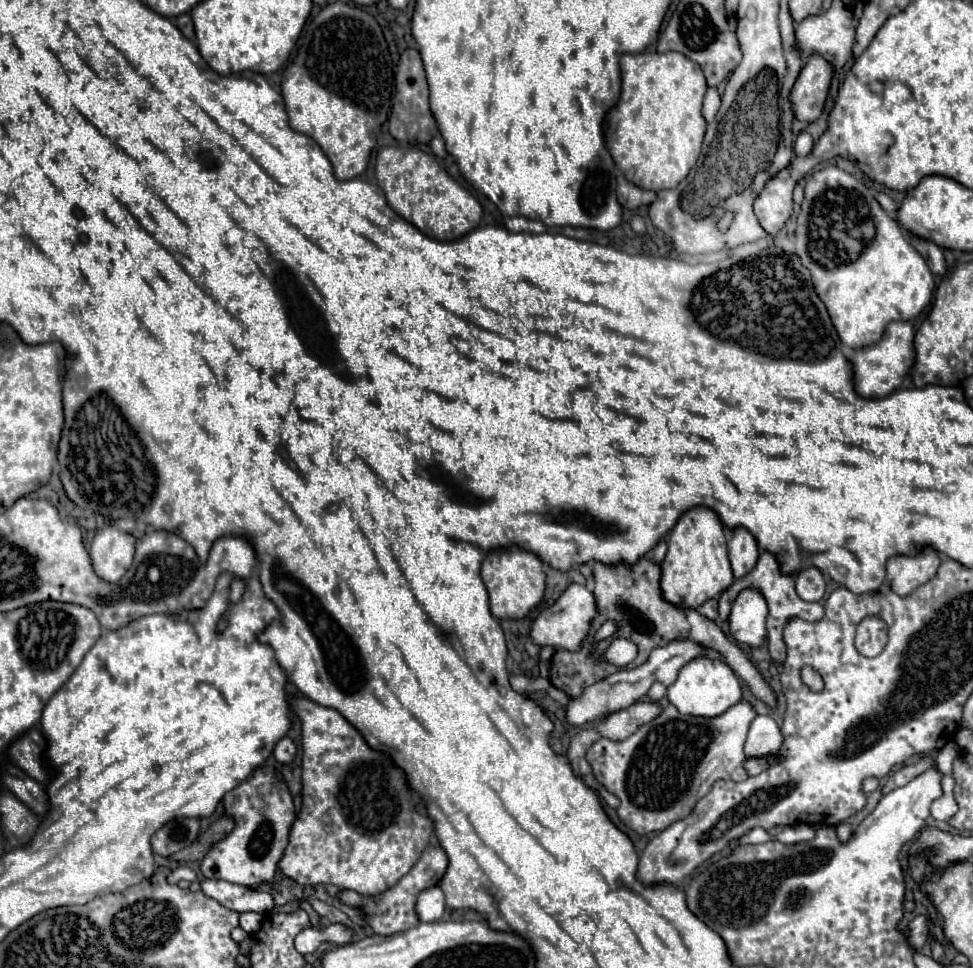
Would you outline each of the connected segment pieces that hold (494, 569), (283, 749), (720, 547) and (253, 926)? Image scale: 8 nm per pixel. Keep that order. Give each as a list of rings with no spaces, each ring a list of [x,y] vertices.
[[[510,547],[512,551],[494,551],[488,553],[488,557],[482,563],[482,579],[488,589],[490,597],[490,611],[496,619],[522,619],[528,615],[532,607],[536,607],[544,595],[544,573],[542,573],[542,561],[528,551],[518,551],[518,547]]]
[[[282,737],[282,739],[276,743],[276,747],[274,747],[274,757],[276,757],[276,761],[280,761],[280,763],[290,763],[290,761],[294,759],[294,755],[296,755],[296,745],[294,745],[294,741],[292,741],[290,737]]]
[[[706,507],[688,509],[670,531],[668,539],[668,553],[660,563],[662,577],[660,589],[668,603],[680,609],[698,609],[708,599],[720,597],[730,583],[734,583],[734,575],[730,569],[728,553],[726,553],[726,537],[724,527],[718,515]]]
[[[240,913],[240,927],[246,931],[246,933],[254,933],[258,931],[258,927],[262,927],[262,915],[260,913]]]

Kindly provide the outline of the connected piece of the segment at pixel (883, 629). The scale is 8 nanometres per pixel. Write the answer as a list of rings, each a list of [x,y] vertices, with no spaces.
[[[878,617],[862,619],[856,631],[856,649],[862,655],[866,657],[878,655],[886,647],[886,641],[888,641],[888,627],[886,623],[882,623],[882,619]]]

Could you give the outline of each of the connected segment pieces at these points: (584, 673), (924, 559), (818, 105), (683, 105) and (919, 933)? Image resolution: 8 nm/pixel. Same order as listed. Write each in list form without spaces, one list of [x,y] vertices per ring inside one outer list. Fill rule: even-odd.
[[[584,647],[576,653],[558,649],[550,661],[550,683],[562,689],[570,699],[576,699],[586,687],[616,671],[618,667],[612,667],[604,661],[596,661],[596,667],[588,667],[588,651]]]
[[[922,549],[916,557],[892,557],[886,565],[886,581],[900,597],[910,595],[928,583],[940,567],[940,557],[932,549]]]
[[[818,53],[810,55],[790,93],[792,109],[800,121],[816,121],[824,111],[832,81],[832,65]]]
[[[648,51],[624,53],[620,57],[620,75],[620,99],[606,117],[614,163],[628,181],[642,189],[674,189],[694,167],[706,133],[702,101],[708,85],[702,69],[678,51]]]
[[[924,915],[916,917],[912,923],[910,923],[910,933],[908,933],[908,941],[914,949],[920,949],[924,945],[928,937],[928,919]]]

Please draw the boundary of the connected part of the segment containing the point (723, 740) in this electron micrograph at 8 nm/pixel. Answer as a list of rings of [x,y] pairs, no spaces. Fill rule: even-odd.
[[[740,701],[734,707],[730,707],[724,715],[706,719],[706,717],[692,717],[692,715],[680,715],[674,705],[668,705],[656,719],[642,725],[634,735],[630,735],[624,741],[610,741],[610,739],[598,739],[586,753],[588,763],[594,769],[596,779],[620,799],[618,817],[632,827],[636,833],[652,833],[662,831],[670,823],[684,819],[694,809],[696,801],[704,797],[710,787],[720,779],[732,779],[732,781],[744,781],[748,777],[744,769],[744,741],[748,727],[752,719],[756,717],[754,709]]]

